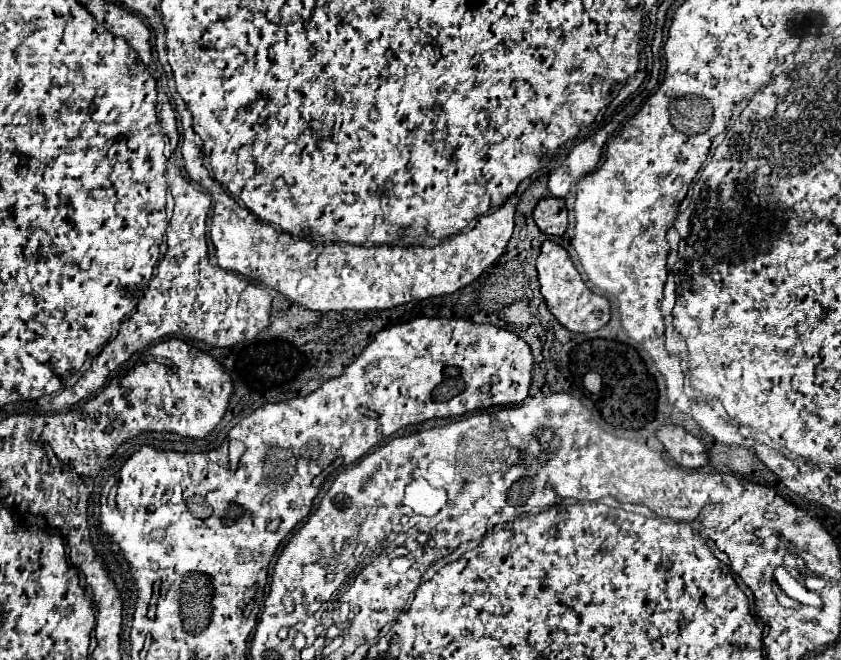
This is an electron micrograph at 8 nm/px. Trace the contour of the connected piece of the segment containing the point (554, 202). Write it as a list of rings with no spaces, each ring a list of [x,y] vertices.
[[[558,197],[540,199],[534,209],[534,221],[540,227],[540,231],[548,235],[562,235],[568,225],[568,209],[564,199]]]

